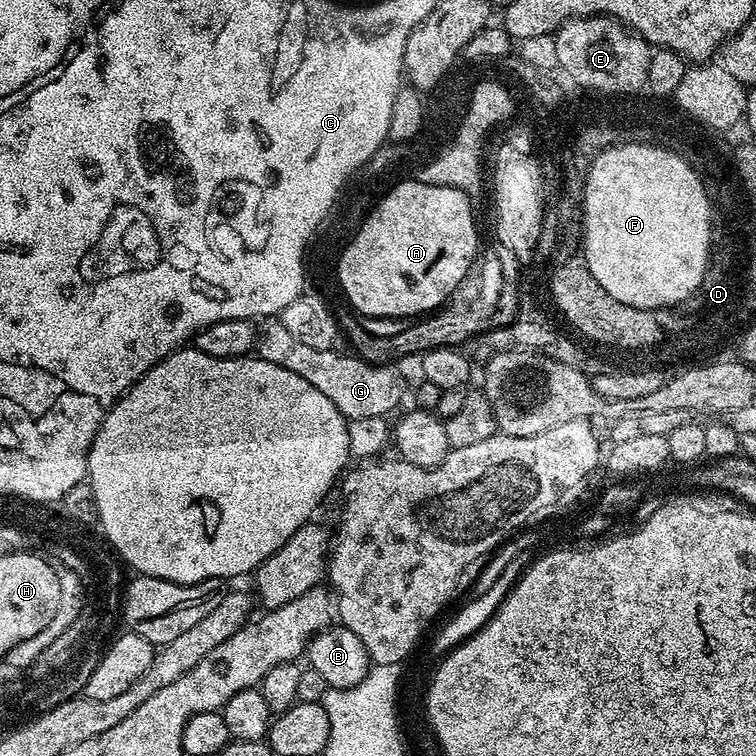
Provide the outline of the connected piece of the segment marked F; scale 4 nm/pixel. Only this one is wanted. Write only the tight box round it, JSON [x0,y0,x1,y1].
[582,142,708,307]

